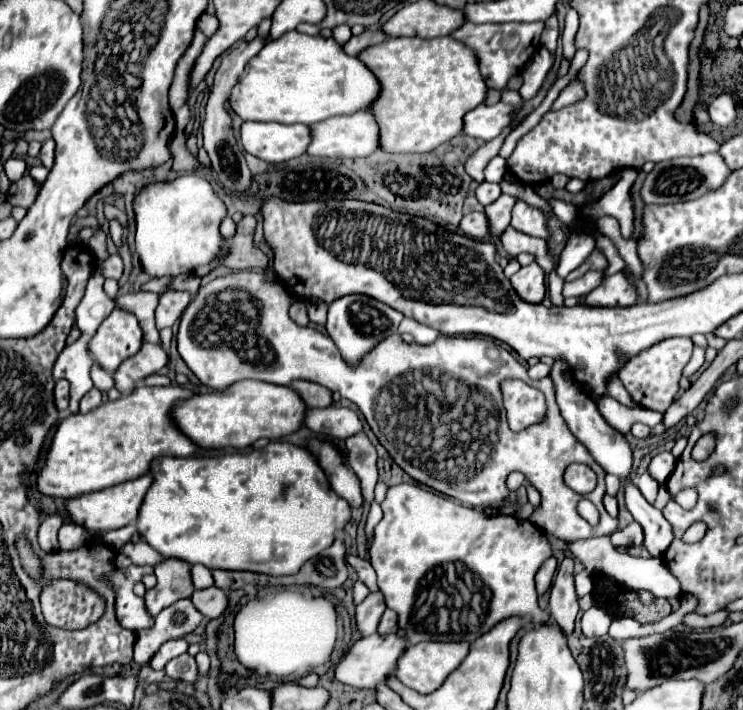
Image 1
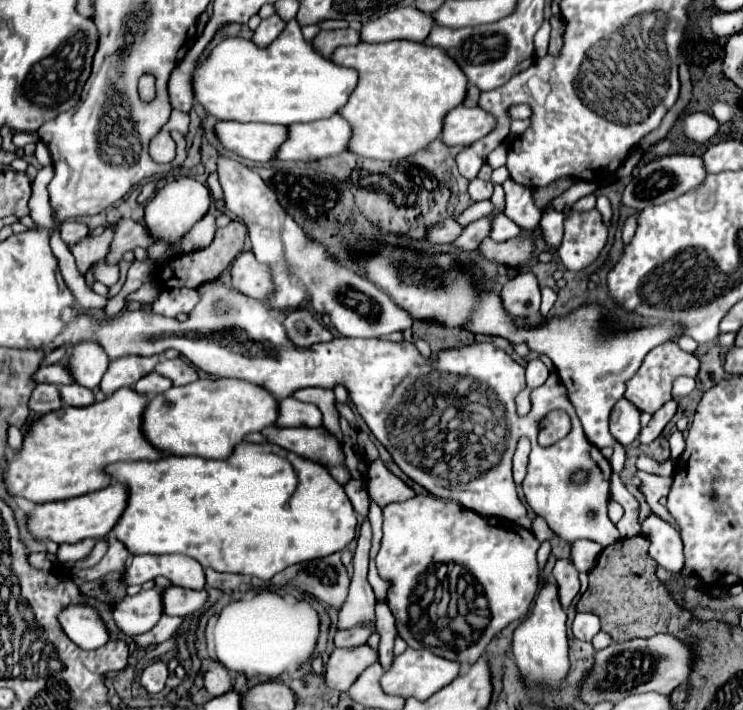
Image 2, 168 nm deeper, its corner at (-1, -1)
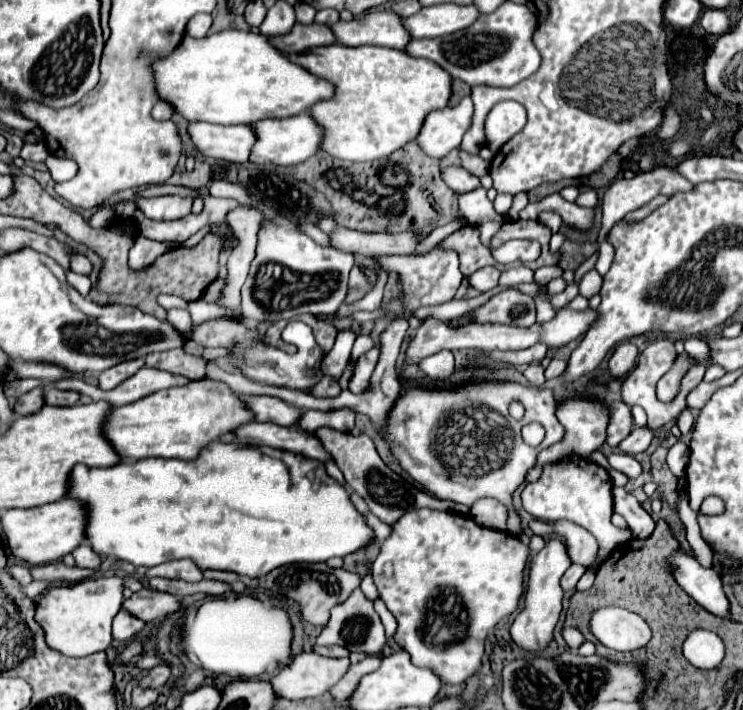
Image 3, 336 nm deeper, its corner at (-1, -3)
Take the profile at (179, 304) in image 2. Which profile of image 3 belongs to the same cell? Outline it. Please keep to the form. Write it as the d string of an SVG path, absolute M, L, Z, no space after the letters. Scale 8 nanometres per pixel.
M170 309L168 311L168 321L178 327L178 331L182 333L190 333L190 327L192 327L192 319L190 319L190 313L188 309Z

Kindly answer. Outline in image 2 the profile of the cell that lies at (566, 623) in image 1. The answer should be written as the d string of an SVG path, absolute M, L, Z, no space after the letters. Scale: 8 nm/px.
M560 559L560 561L556 561L552 575L558 583L560 603L562 603L562 607L568 607L572 603L572 599L578 595L578 589L580 589L578 571L568 559Z

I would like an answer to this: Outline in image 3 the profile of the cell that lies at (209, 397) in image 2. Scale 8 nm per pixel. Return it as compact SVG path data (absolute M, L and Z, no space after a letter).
M204 377L200 381L170 387L166 391L148 395L146 399L138 399L138 403L114 409L106 419L108 425L104 435L114 447L118 447L118 453L130 461L146 457L196 459L212 441L250 421L254 421L254 413L238 393L234 393L222 381Z

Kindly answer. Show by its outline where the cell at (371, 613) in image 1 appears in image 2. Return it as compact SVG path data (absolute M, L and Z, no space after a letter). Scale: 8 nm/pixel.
M352 627L346 631L338 631L334 635L334 645L336 647L354 647L354 645L364 645L366 639L370 637L370 627Z

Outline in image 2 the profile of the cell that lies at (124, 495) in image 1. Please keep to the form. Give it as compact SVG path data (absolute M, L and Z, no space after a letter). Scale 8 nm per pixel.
M108 485L104 489L80 495L80 497L72 497L66 501L52 501L52 503L42 503L36 505L26 519L28 531L32 535L32 539L36 541L54 541L56 545L62 543L78 543L82 539L102 539L106 537L112 527L116 525L116 521L120 519L122 511L126 507L126 487L124 485Z

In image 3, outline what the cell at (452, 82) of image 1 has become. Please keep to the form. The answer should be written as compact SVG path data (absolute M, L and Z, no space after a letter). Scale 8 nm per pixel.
M326 45L310 49L302 55L290 55L290 59L310 73L328 79L336 85L334 99L316 103L312 107L312 117L322 123L326 139L322 141L322 151L336 155L346 161L374 161L384 159L414 141L424 125L424 119L434 109L444 109L452 95L452 77L438 63L422 57L412 57L400 49L388 47L348 47L348 45Z

